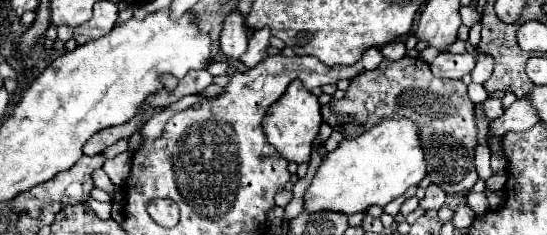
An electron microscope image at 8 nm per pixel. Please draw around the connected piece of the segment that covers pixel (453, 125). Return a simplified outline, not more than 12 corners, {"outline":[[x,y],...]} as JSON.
{"outline":[[421,58],[351,80],[323,122],[355,138],[385,118],[421,130],[427,176],[477,182],[475,104]]}

